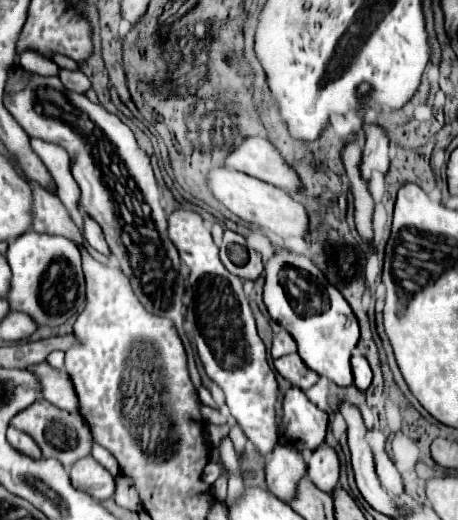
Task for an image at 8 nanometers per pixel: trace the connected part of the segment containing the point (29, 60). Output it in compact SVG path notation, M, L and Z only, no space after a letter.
M32 48L18 52L18 64L24 64L26 70L42 74L42 76L56 76L60 70L52 60L48 60L46 56L42 56L40 52L36 52Z

